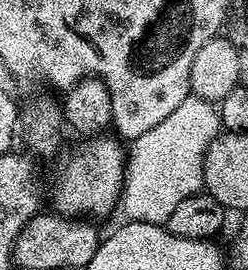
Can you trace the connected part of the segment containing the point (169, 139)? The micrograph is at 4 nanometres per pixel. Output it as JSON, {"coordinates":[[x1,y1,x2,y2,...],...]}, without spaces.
{"coordinates":[[196,97,185,99,155,129,147,129,136,139,136,146,141,148,128,160,120,210,125,210,135,223,168,224,179,201,204,188,206,148,222,131,221,112,214,104]]}

